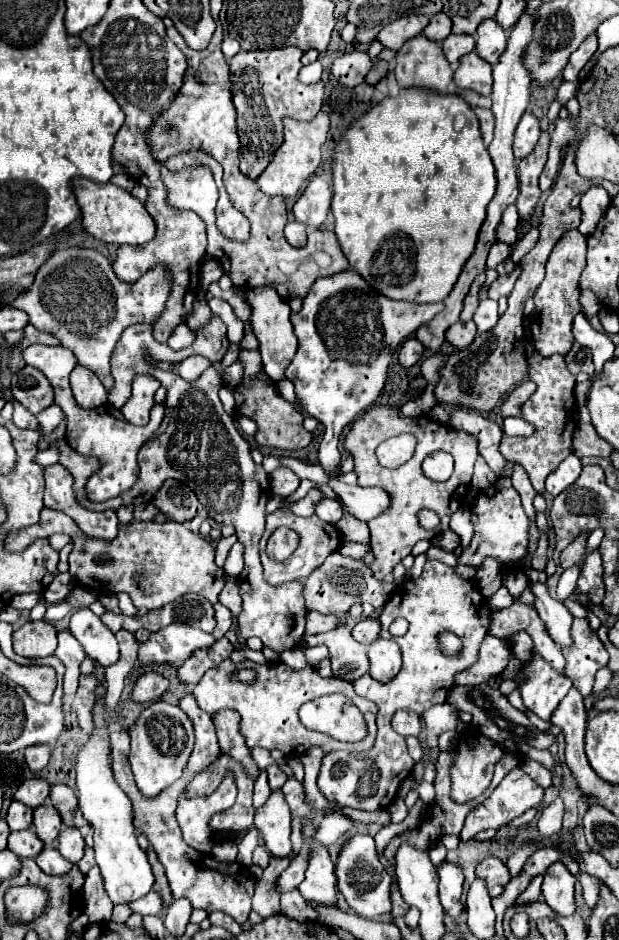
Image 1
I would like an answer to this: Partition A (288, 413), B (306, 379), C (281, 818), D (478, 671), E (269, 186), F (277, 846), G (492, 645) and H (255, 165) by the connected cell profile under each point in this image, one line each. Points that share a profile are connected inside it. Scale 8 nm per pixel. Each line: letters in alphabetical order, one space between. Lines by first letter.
A
B
C F
D G
E
H

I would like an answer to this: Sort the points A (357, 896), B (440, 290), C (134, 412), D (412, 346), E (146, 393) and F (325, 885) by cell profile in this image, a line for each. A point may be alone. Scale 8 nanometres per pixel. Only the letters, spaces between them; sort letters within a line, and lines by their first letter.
A
B
C E
D
F

